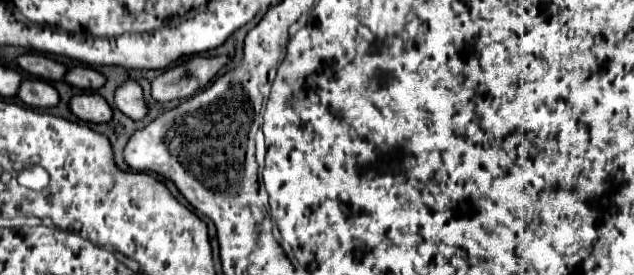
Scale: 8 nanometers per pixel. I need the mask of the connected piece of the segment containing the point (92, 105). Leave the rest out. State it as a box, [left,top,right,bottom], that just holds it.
[71,93,113,123]

